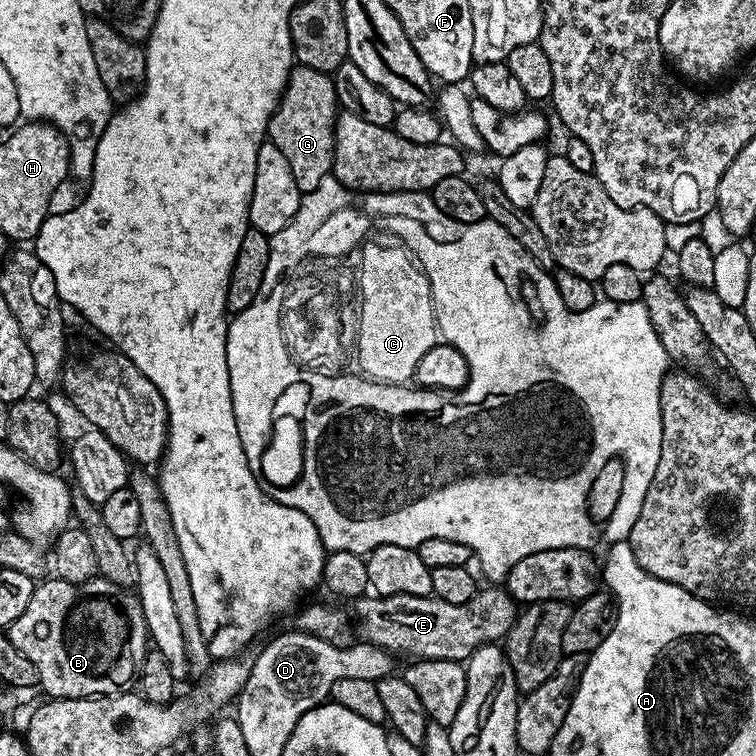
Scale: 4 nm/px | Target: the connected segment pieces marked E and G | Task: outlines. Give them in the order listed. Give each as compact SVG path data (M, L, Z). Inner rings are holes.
M481 587L470 598L470 602L442 602L434 595L430 596L377 596L365 594L355 601L354 620L358 625L358 636L363 643L384 648L393 654L419 658L421 660L459 660L467 661L476 648L484 644L503 641L514 626L518 615L518 605L512 595L503 587Z
M305 64L293 67L280 96L280 104L268 123L267 139L282 150L301 194L314 191L322 178L332 175L337 115L336 91L331 75Z

